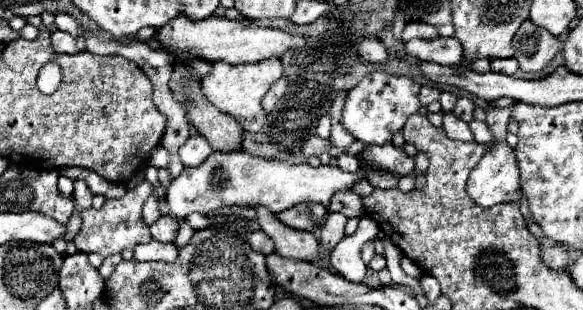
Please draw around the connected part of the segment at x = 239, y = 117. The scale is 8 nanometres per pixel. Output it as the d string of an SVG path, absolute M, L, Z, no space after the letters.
M268 59L260 63L246 63L246 65L228 65L216 61L212 73L202 81L202 93L206 99L218 107L218 111L232 115L244 131L258 133L266 123L266 111L262 109L262 97L270 89L274 81L284 75L284 67L278 59Z

